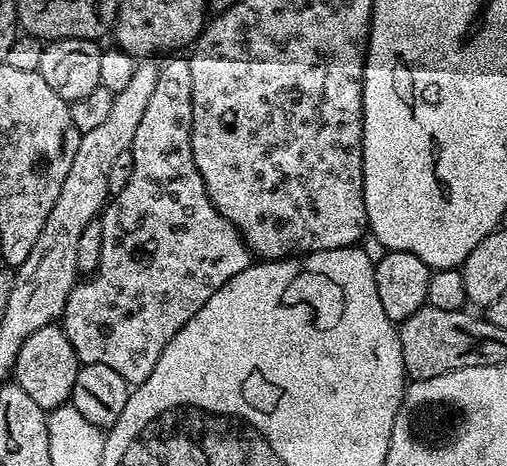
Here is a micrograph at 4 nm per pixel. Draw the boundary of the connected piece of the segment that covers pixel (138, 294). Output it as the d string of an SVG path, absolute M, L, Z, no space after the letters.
M173 55L166 61L169 62L166 65L162 64L159 68L159 79L155 81L155 91L152 93L150 101L147 102L143 120L139 122L139 127L135 131L131 150L133 155L131 179L127 179L127 187L123 187L123 191L112 194L111 200L100 214L103 251L99 255L97 268L86 276L89 277L86 281L84 278L78 280L74 285L65 304L65 311L59 318L59 324L64 329L67 339L71 339L71 347L81 365L103 363L103 367L111 367L113 370L119 371L119 375L123 375L123 379L131 387L141 385L147 379L147 375L151 375L151 371L155 371L155 363L159 363L159 355L163 355L163 347L167 347L167 343L171 343L171 339L175 339L177 332L193 318L195 311L199 311L199 307L203 307L203 303L207 303L207 299L211 299L211 295L215 295L215 291L219 291L219 287L223 287L223 283L235 279L235 275L239 275L239 271L243 271L251 263L251 250L245 244L245 240L241 238L241 232L211 203L211 199L207 195L207 187L203 183L203 175L199 175L199 167L195 167L195 155L191 151L193 80L191 79L188 56Z

